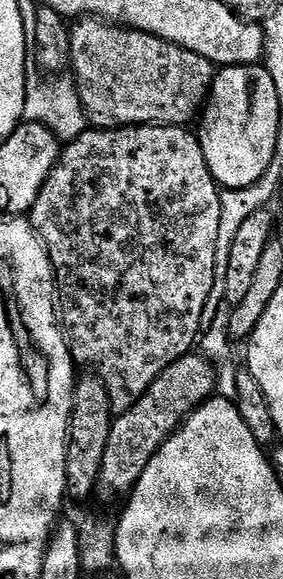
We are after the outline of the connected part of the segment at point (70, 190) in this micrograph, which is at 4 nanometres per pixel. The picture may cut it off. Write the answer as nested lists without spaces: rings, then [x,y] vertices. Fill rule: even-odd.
[[[141,125],[138,127],[113,127],[111,129],[89,129],[83,131],[79,137],[71,140],[61,150],[60,160],[56,162],[56,168],[50,173],[50,177],[46,177],[46,181],[42,185],[42,189],[38,193],[38,201],[34,201],[30,212],[30,222],[37,237],[44,242],[44,247],[48,251],[48,256],[52,262],[52,271],[56,275],[56,294],[58,296],[58,311],[60,317],[60,325],[64,333],[65,339],[68,341],[68,349],[72,353],[73,364],[77,368],[87,369],[108,386],[110,393],[110,405],[116,415],[126,413],[134,404],[142,397],[142,393],[146,393],[146,389],[150,389],[150,385],[154,385],[154,381],[162,373],[162,369],[166,369],[170,365],[174,365],[174,361],[178,361],[184,355],[189,354],[197,346],[198,336],[201,334],[202,326],[200,322],[204,319],[204,310],[208,307],[208,298],[212,295],[212,290],[217,290],[218,276],[216,274],[216,258],[218,257],[218,224],[222,222],[222,205],[220,204],[221,188],[218,186],[216,179],[210,173],[210,169],[206,165],[206,157],[202,153],[202,145],[199,138],[195,134],[188,132],[189,128],[184,125],[174,127],[165,127],[163,125]]]

